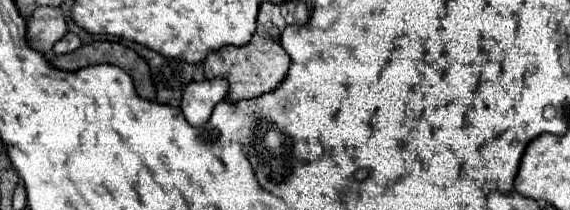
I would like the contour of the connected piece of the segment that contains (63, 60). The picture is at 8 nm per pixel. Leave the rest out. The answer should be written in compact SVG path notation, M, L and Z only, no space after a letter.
M92 41L66 55L50 55L50 63L64 71L76 71L76 69L82 69L88 65L98 65L98 63L118 65L132 75L140 97L150 99L150 101L156 99L156 89L154 89L150 67L148 67L146 59L142 59L136 51L132 51L130 47L126 47L122 43Z

